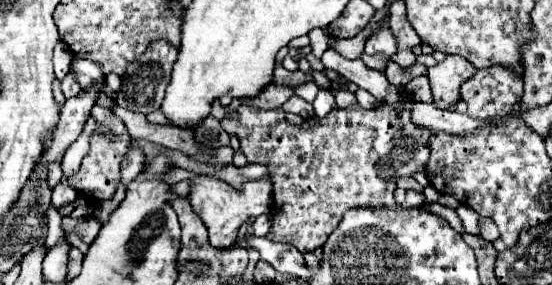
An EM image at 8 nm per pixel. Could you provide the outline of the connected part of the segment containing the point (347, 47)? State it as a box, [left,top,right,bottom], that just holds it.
[330,23,380,59]

